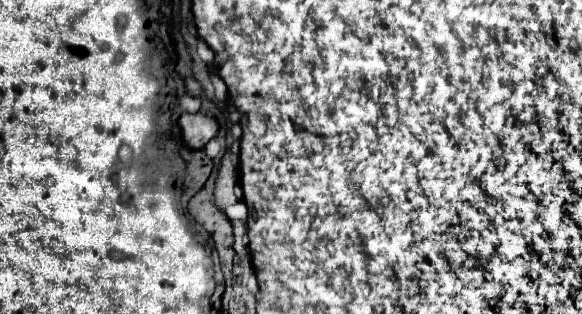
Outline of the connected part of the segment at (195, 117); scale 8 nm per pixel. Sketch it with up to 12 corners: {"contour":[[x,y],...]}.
{"contour":[[181,114],[189,148],[203,148],[219,130],[213,116]]}

